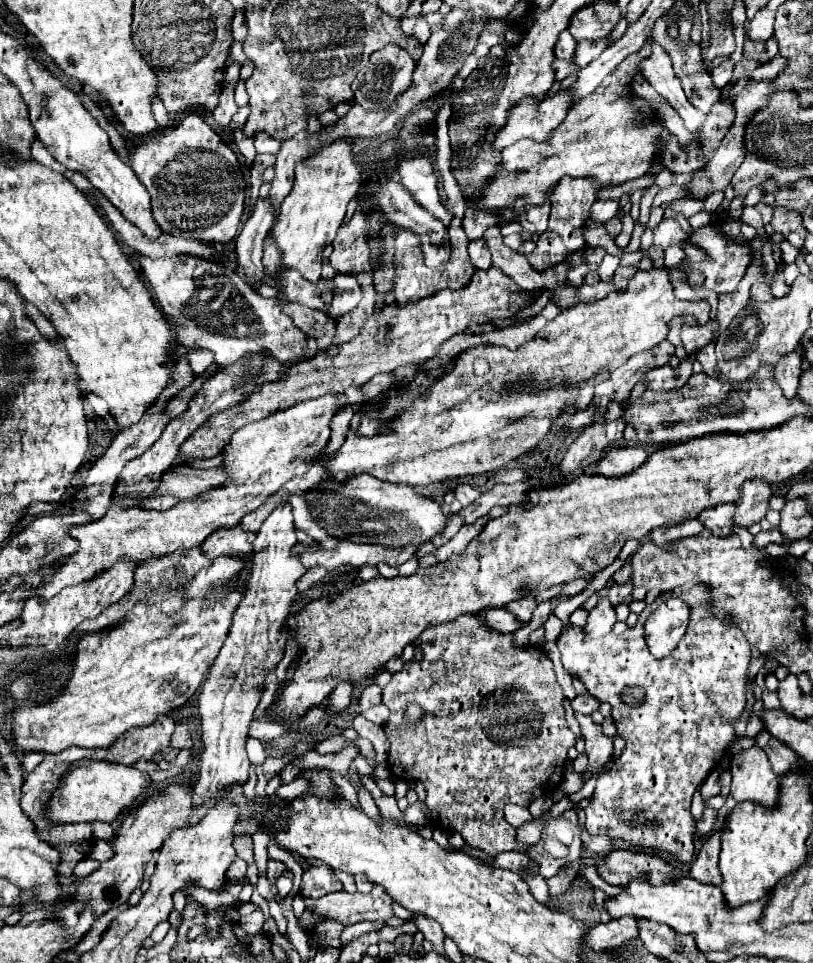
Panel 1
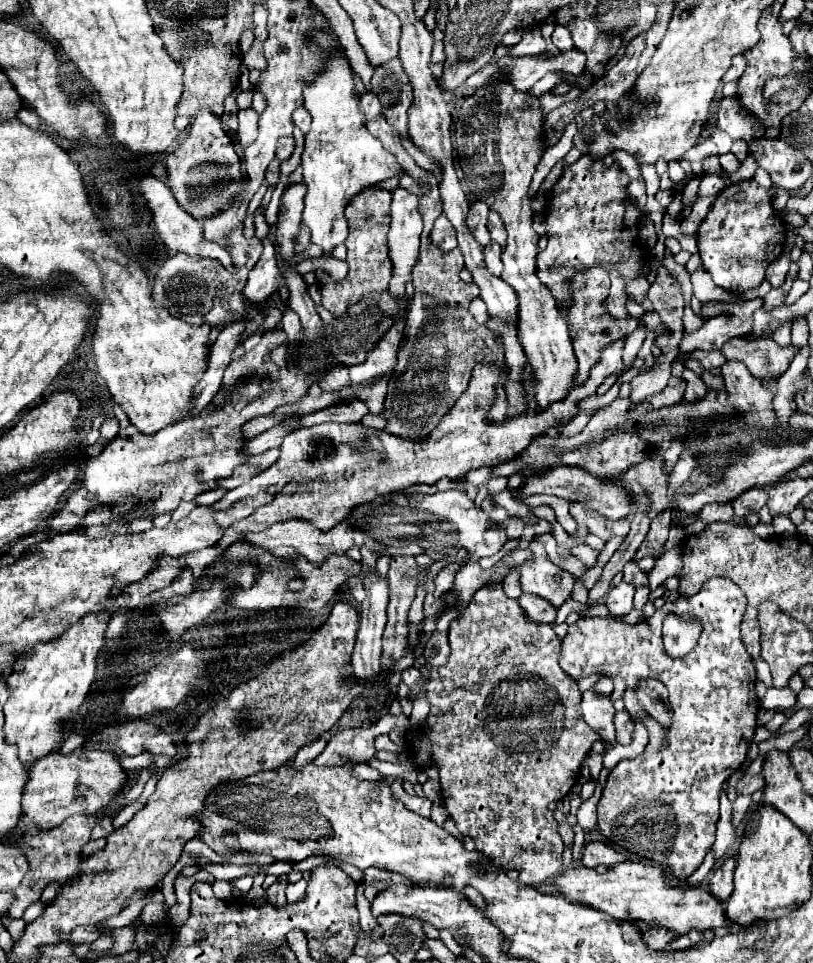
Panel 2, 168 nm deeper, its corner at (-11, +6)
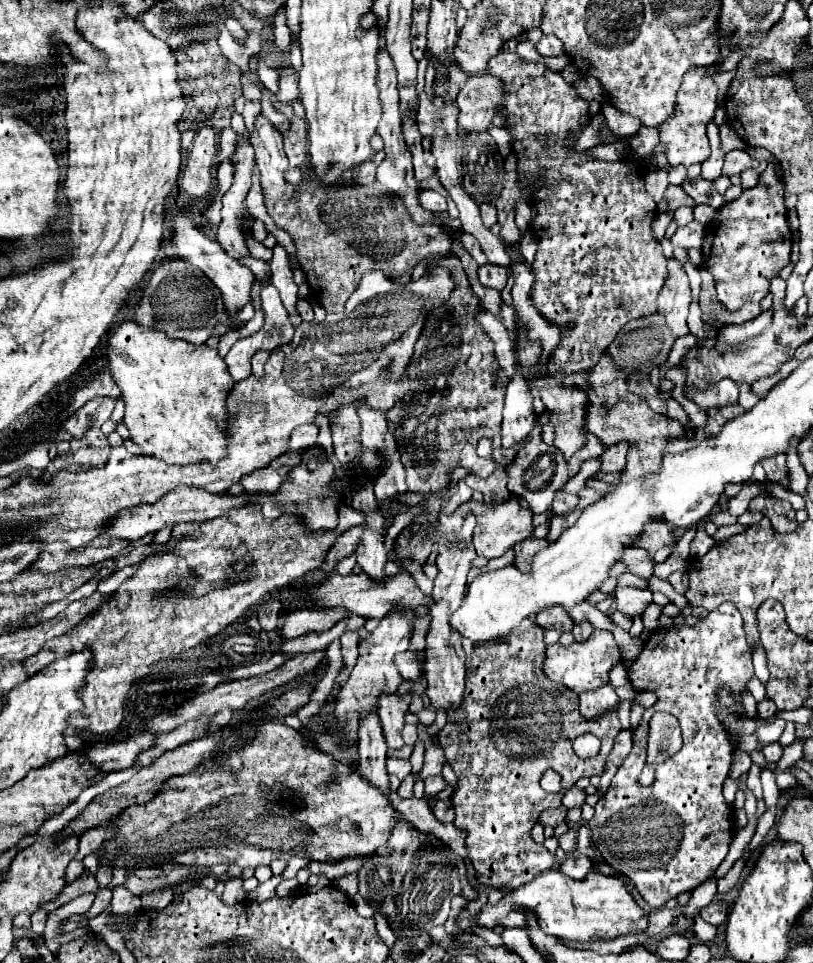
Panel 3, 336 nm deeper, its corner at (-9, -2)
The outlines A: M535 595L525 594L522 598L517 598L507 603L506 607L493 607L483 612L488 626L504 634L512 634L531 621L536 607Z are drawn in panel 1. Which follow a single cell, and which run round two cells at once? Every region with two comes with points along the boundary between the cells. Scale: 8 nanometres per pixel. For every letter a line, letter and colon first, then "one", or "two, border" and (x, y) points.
A: two, border (505, 608), (515, 615), (525, 623)

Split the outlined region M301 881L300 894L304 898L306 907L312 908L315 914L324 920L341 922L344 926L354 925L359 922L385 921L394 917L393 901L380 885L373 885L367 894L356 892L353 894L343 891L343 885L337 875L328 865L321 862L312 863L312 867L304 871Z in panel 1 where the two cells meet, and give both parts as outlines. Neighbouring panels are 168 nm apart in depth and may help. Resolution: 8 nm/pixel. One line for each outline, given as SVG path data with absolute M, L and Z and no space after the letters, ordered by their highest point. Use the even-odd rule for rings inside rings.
M313 862L312 867L304 872L300 885L300 894L303 898L317 900L343 889L341 881L328 865Z
M373 885L367 894L345 891L329 893L317 900L304 898L306 907L324 920L341 922L344 926L359 922L385 921L394 917L393 901L380 885Z

